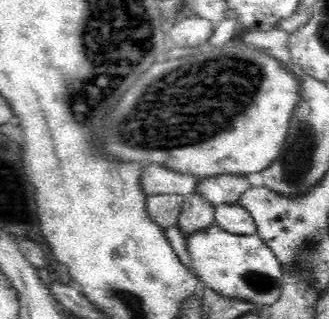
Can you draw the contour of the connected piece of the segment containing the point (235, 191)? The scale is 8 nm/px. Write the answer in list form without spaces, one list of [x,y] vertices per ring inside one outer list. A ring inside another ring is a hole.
[[[225,173],[200,180],[196,191],[212,206],[238,203],[241,193],[251,188],[248,176]]]

